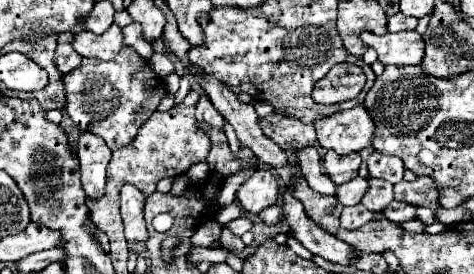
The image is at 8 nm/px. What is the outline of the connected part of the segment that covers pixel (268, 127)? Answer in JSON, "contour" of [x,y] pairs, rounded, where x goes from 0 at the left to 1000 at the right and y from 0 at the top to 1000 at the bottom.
{"contour":[[[576,409],[559,431],[546,431],[546,460],[555,467],[555,489],[563,504],[580,511],[580,526],[589,526],[589,540],[605,555],[605,577],[614,584],[618,613],[631,613],[631,584],[627,584],[631,540],[648,540],[669,518],[669,489],[660,460],[639,453],[614,423],[593,423]]]}

